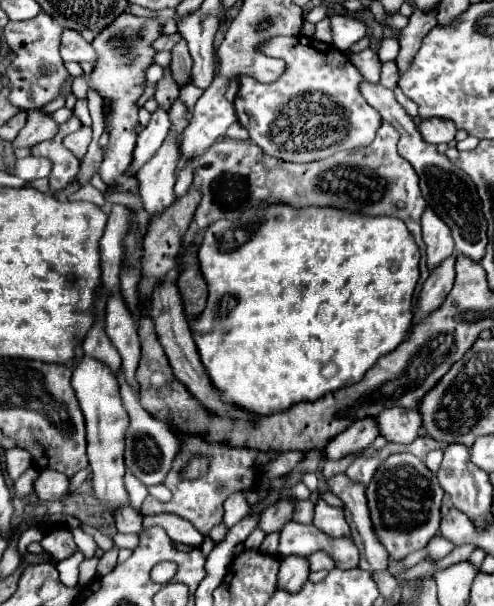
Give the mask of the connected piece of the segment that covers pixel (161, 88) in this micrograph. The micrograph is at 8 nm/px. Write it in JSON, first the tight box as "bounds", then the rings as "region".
{"bounds":[154,66,178,110],"region":[[[170,66],[164,68],[164,78],[156,84],[156,92],[154,92],[154,98],[158,104],[162,104],[166,110],[170,106],[170,102],[176,98],[178,94],[178,86],[176,82],[172,82],[172,72],[170,72]]]}

